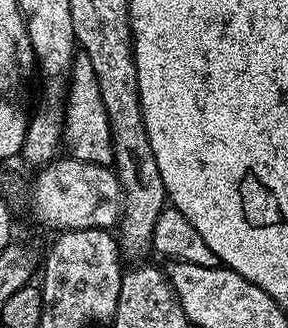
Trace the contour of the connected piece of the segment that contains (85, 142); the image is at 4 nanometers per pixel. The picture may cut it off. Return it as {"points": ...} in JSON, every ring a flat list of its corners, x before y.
{"points":[[81,50,75,53,69,79,71,81,65,84,63,144,71,151,68,152,70,159,104,166,114,165,114,143,111,141,109,116,101,98,101,86,97,82,97,70,93,70,93,62,89,62]]}

